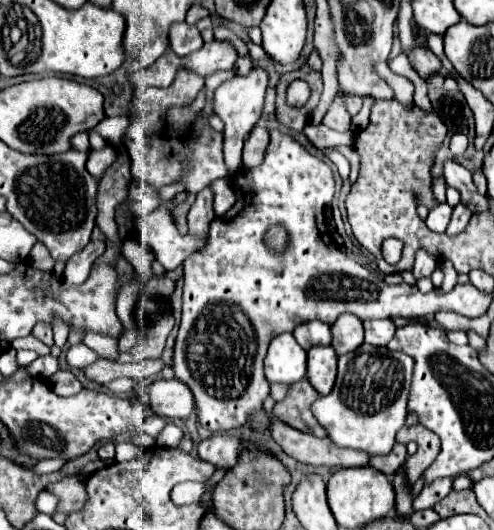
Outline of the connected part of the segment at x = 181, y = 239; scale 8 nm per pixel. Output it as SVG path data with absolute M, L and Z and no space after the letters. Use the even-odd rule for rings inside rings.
M159 206L157 210L153 210L147 216L147 222L145 216L137 218L135 228L131 232L133 238L137 236L151 246L151 250L167 270L179 268L187 256L191 256L193 252L201 250L207 244L205 238L201 240L199 236L193 234L181 236L171 220L171 212L167 210L167 206ZM149 222L153 224L149 226ZM155 222L159 222L159 228L155 226Z

